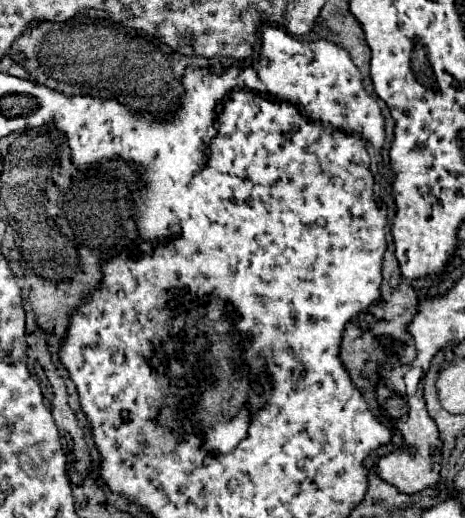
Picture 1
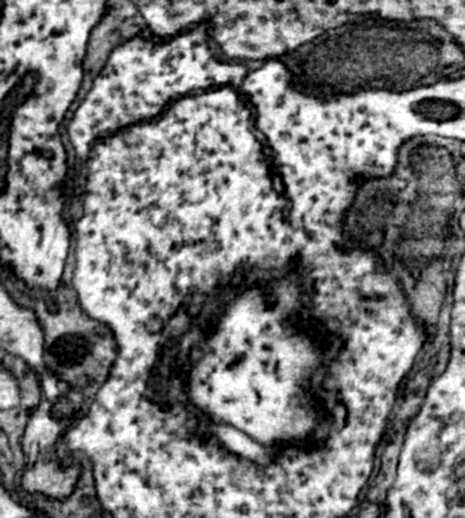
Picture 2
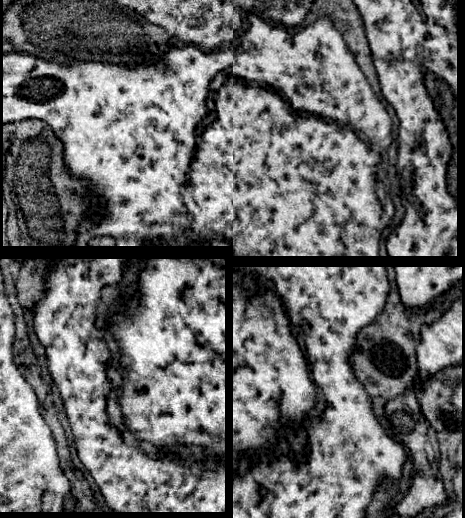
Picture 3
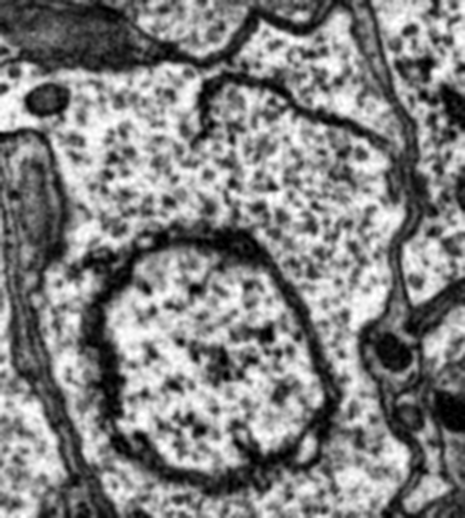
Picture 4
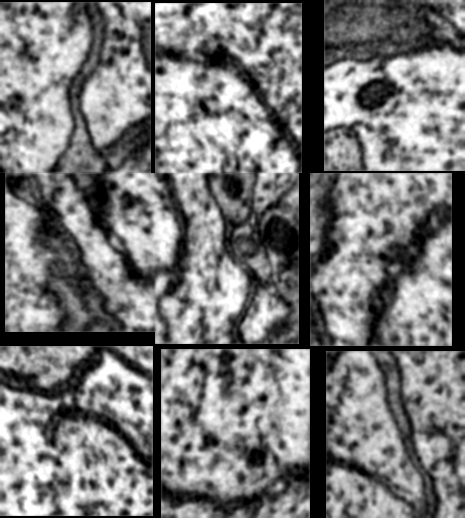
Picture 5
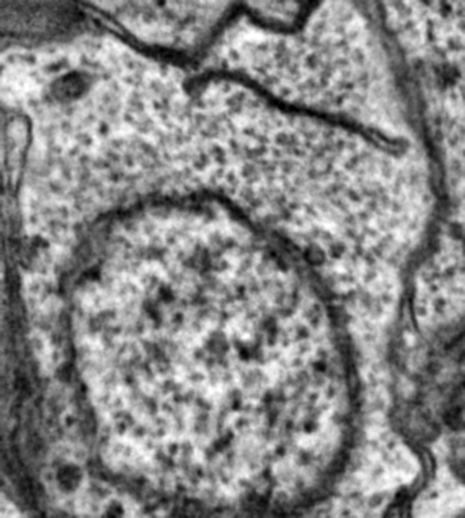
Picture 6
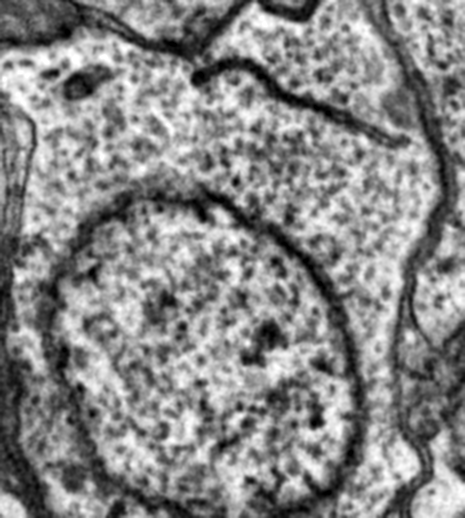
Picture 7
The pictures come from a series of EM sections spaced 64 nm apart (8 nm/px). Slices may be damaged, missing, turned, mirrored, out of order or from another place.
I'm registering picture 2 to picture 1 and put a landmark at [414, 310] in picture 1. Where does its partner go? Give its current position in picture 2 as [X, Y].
[46, 310]

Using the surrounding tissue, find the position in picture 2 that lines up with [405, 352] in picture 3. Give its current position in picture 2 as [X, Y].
[52, 345]

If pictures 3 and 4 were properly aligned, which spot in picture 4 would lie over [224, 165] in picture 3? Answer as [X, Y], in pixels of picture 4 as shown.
[221, 178]

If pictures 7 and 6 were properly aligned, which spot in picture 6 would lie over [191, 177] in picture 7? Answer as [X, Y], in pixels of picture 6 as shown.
[186, 174]

